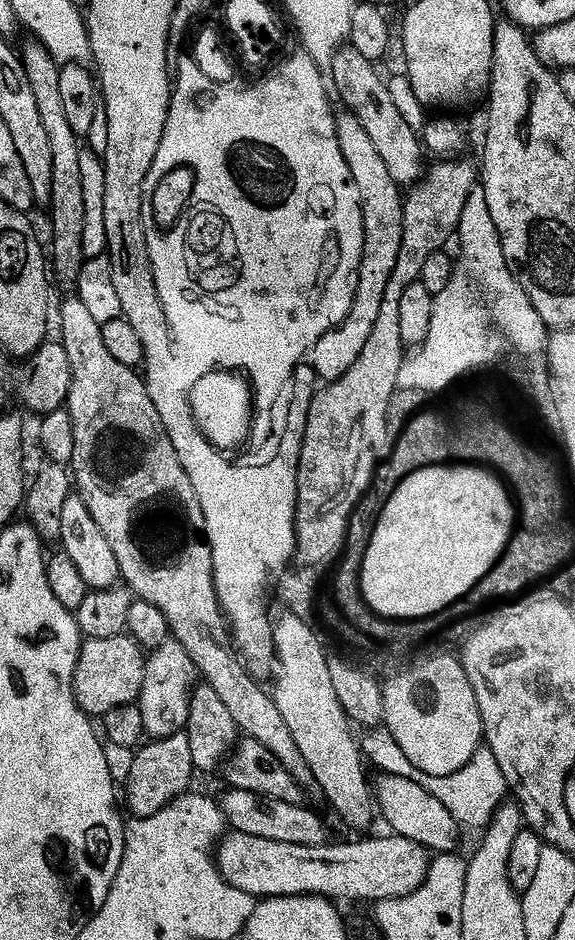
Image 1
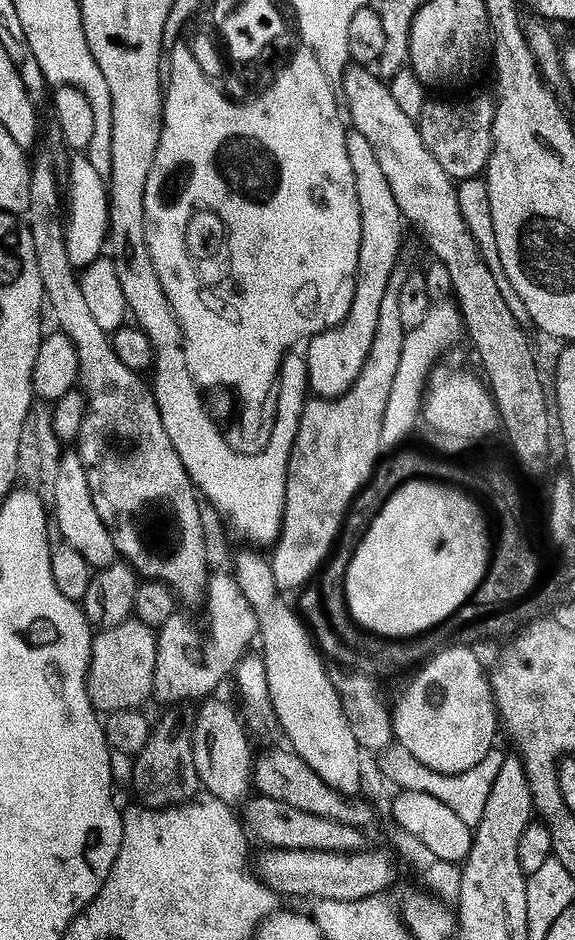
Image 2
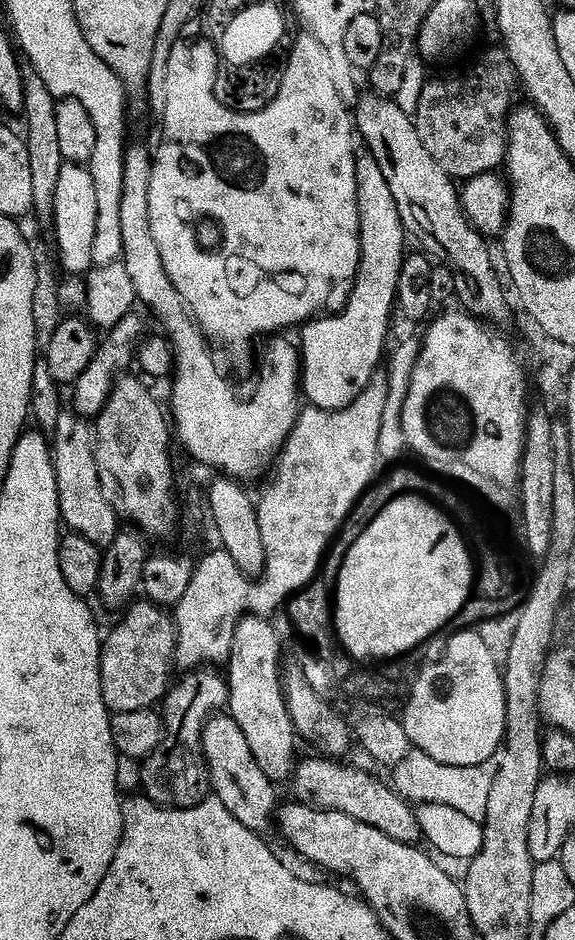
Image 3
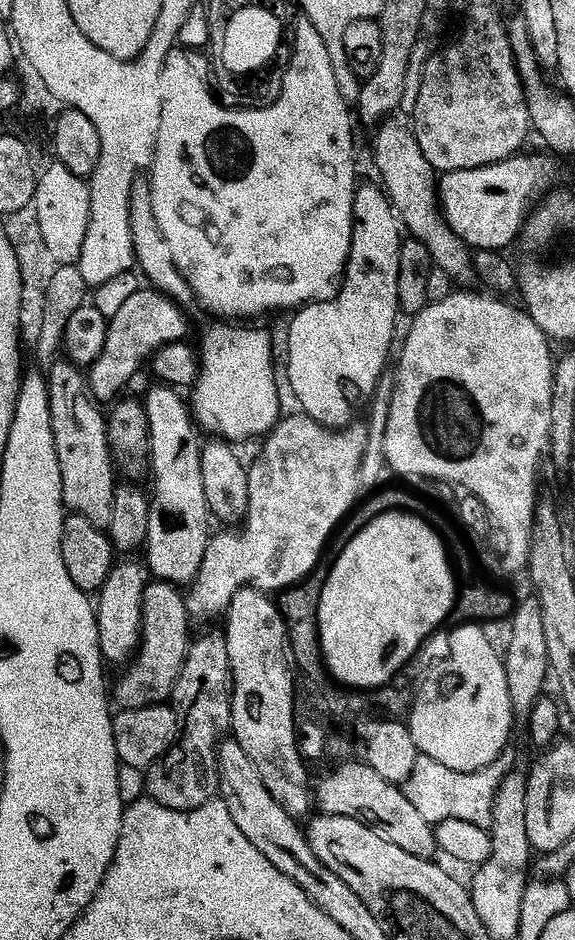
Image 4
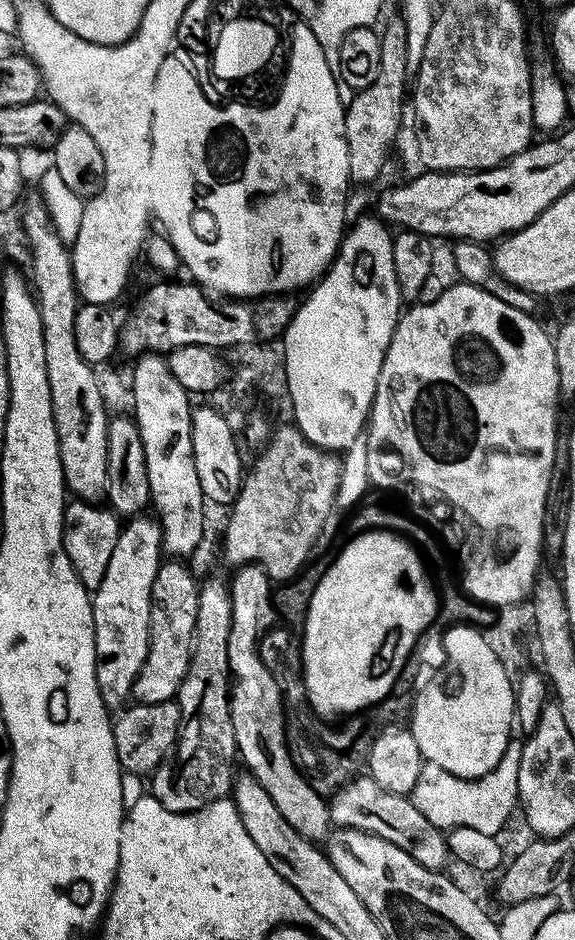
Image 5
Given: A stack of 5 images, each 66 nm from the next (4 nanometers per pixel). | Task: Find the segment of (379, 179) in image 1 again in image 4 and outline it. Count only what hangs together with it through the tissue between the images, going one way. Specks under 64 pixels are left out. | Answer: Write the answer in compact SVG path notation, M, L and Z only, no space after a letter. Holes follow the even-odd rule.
M361 183L352 194L352 237L344 275L329 308L304 306L288 324L288 384L301 404L303 415L325 428L343 429L353 423L356 407L377 391L376 379L388 360L398 317L398 254L402 225L391 199L379 183Z

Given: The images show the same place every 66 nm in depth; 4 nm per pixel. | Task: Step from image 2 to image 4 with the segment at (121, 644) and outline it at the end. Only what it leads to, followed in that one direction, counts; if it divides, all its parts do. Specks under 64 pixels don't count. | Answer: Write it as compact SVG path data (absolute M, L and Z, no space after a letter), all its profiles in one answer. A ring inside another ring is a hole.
M149 579L142 590L142 618L140 619L140 644L136 654L116 680L116 700L120 708L141 708L147 704L165 703L172 695L172 687L180 667L188 654L188 601L177 585Z

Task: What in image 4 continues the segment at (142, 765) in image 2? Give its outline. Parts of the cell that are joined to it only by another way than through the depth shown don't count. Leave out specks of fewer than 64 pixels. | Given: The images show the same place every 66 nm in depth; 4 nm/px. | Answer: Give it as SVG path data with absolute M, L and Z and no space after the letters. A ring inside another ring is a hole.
M219 631L208 632L191 641L178 678L172 687L171 703L182 717L176 742L146 770L144 786L147 795L162 806L189 812L217 795L220 787L216 745L221 739L220 720L232 718L232 671L224 637Z

